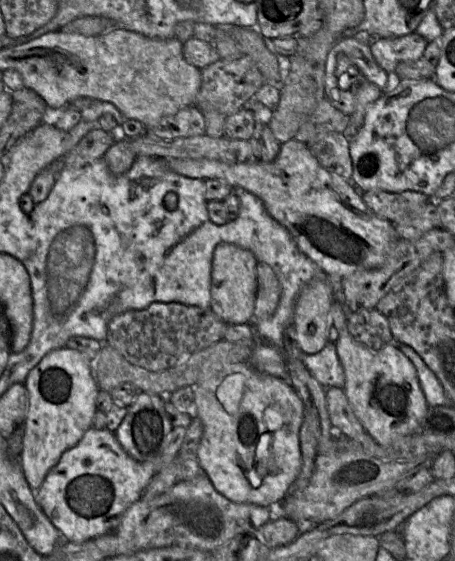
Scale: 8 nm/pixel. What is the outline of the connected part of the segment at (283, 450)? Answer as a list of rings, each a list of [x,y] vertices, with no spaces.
[[[249,362],[228,365],[194,386],[195,416],[203,425],[198,449],[199,465],[214,488],[235,503],[278,507],[301,467],[299,441],[304,404],[288,380],[264,374]]]

